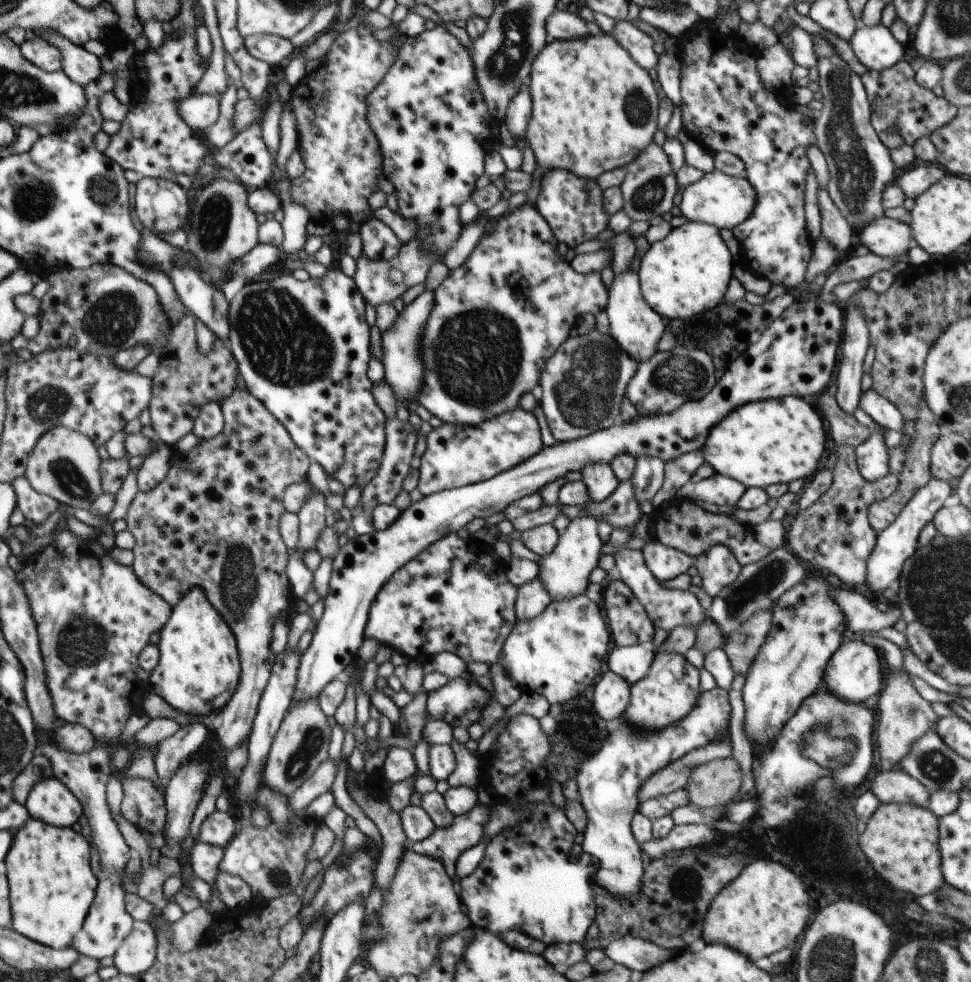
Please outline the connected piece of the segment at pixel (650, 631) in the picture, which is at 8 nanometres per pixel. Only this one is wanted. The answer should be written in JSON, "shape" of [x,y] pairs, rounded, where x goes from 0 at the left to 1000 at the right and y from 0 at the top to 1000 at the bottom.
{"shape":[[[639,589],[622,599],[620,613],[620,620],[625,622],[631,655],[635,659],[671,656],[677,640],[663,622],[663,617]]]}

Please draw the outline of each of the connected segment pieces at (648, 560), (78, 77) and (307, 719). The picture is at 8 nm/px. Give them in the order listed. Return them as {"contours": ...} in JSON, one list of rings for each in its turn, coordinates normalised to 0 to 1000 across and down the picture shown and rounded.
{"contours":[[[[675,548],[661,558],[665,577],[680,593],[693,591],[709,582],[716,569],[704,562],[681,554]]],[[[40,33],[49,44],[58,47],[65,57],[65,72],[82,88],[89,90],[106,77],[105,61],[60,33]]],[[[315,711],[313,715],[305,715],[297,721],[274,770],[271,792],[278,804],[282,802],[286,809],[299,812],[339,772],[342,742],[337,733],[327,718],[327,711]]]]}

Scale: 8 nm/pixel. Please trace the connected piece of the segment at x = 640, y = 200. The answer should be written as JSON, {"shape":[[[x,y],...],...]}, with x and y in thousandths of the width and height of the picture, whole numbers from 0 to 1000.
{"shape":[[[671,145],[646,170],[647,176],[639,188],[639,193],[641,193],[641,201],[643,202],[642,214],[644,218],[649,220],[649,224],[674,226],[681,223],[684,218],[691,216],[691,212],[694,210],[694,201],[699,190],[696,175],[692,173],[692,167],[690,167],[683,149],[678,149],[676,145]]]}

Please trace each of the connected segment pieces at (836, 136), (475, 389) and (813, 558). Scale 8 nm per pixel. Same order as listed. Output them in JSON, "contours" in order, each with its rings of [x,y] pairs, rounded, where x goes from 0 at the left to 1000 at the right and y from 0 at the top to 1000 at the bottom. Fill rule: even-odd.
{"contours":[[[[863,55],[847,57],[840,69],[849,110],[838,122],[838,136],[841,151],[849,157],[855,175],[851,193],[882,239],[900,222],[911,220],[908,198],[922,184],[924,171],[916,152],[898,129],[897,107],[886,77]]],[[[541,207],[524,218],[520,217],[511,222],[507,233],[495,241],[494,247],[488,253],[488,257],[482,261],[482,265],[474,273],[463,276],[461,283],[447,296],[447,312],[445,312],[443,322],[439,326],[437,340],[433,342],[433,367],[437,371],[437,389],[435,389],[435,395],[430,401],[430,412],[435,412],[455,431],[479,434],[493,434],[498,428],[505,428],[505,426],[520,422],[523,418],[529,418],[533,413],[538,401],[548,399],[554,393],[556,379],[558,379],[562,367],[568,360],[573,360],[577,350],[587,342],[587,339],[590,339],[593,324],[599,320],[616,322],[620,316],[623,316],[626,307],[626,294],[622,290],[618,277],[605,279],[592,277],[589,275],[588,269],[582,265],[582,261],[577,261],[575,258],[575,251],[576,246],[571,242],[564,226],[554,218],[550,209]]],[[[861,454],[859,458],[863,466],[857,481],[858,493],[840,512],[824,519],[811,544],[809,557],[834,580],[862,587],[870,599],[880,601],[891,595],[893,571],[903,550],[894,531],[895,516],[922,501],[924,485],[916,482],[906,489],[892,490],[884,480],[880,457]]]]}

